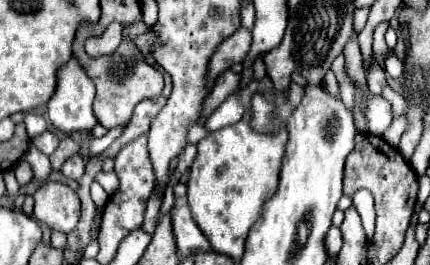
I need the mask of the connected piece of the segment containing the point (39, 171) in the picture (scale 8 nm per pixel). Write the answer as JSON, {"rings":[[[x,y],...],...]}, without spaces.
{"rings":[[[32,146],[32,148],[24,154],[24,158],[26,158],[26,160],[32,164],[32,168],[34,168],[34,182],[38,182],[38,184],[46,182],[48,176],[50,176],[50,172],[52,172],[48,156],[42,154],[42,152],[38,152],[38,150]]]}

